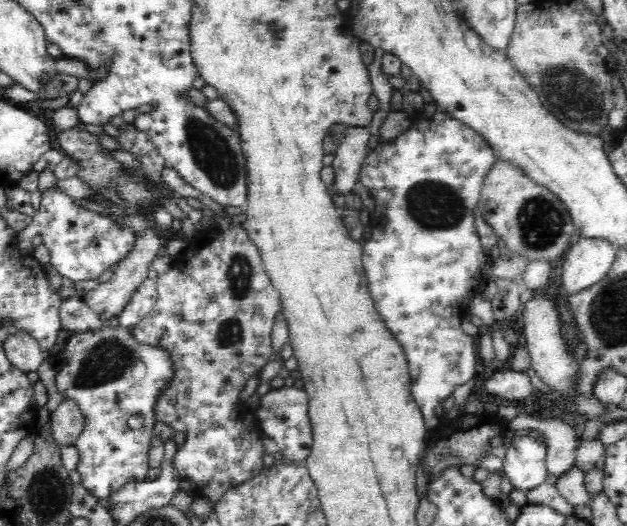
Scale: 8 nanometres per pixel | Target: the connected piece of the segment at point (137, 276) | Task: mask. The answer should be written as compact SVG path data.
M153 228L148 229L142 235L136 236L136 241L131 252L120 260L114 274L106 283L99 283L97 288L86 292L81 298L85 304L94 310L102 322L113 321L118 314L125 308L125 304L131 300L133 292L137 290L137 286L147 278L147 266L152 264L153 258L162 253L164 246L163 240L159 237L159 233Z

